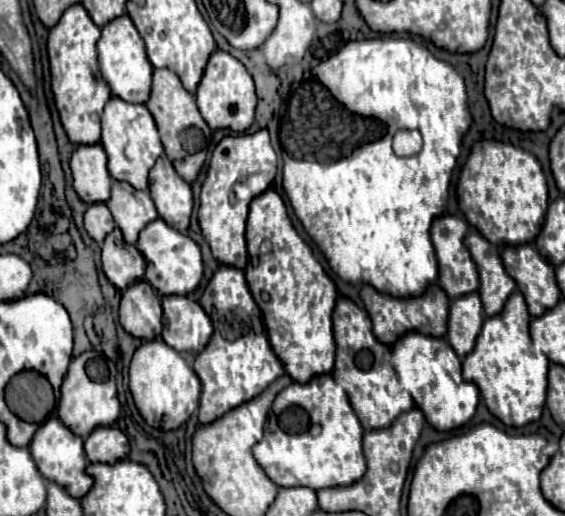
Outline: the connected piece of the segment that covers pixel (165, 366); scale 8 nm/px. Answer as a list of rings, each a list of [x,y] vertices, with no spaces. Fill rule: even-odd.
[[[162,338],[144,342],[134,352],[130,364],[130,392],[138,412],[150,426],[162,430],[178,430],[196,412],[200,388],[202,384],[196,372]]]

